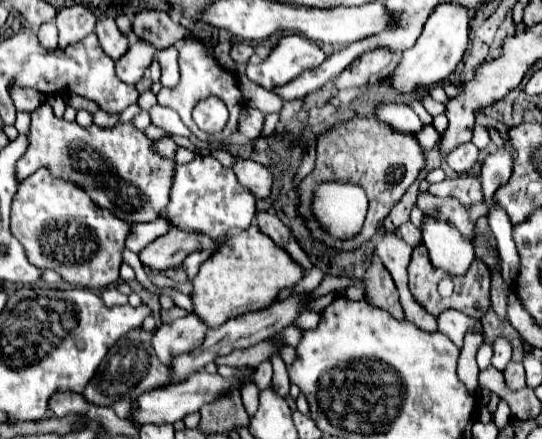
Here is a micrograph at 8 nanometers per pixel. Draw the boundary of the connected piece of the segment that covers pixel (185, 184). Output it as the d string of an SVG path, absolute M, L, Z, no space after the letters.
M211 155L195 157L191 163L175 163L165 219L171 227L207 235L221 245L229 231L247 229L253 223L255 197L245 187L239 187L235 173L231 169L225 169L217 159Z

